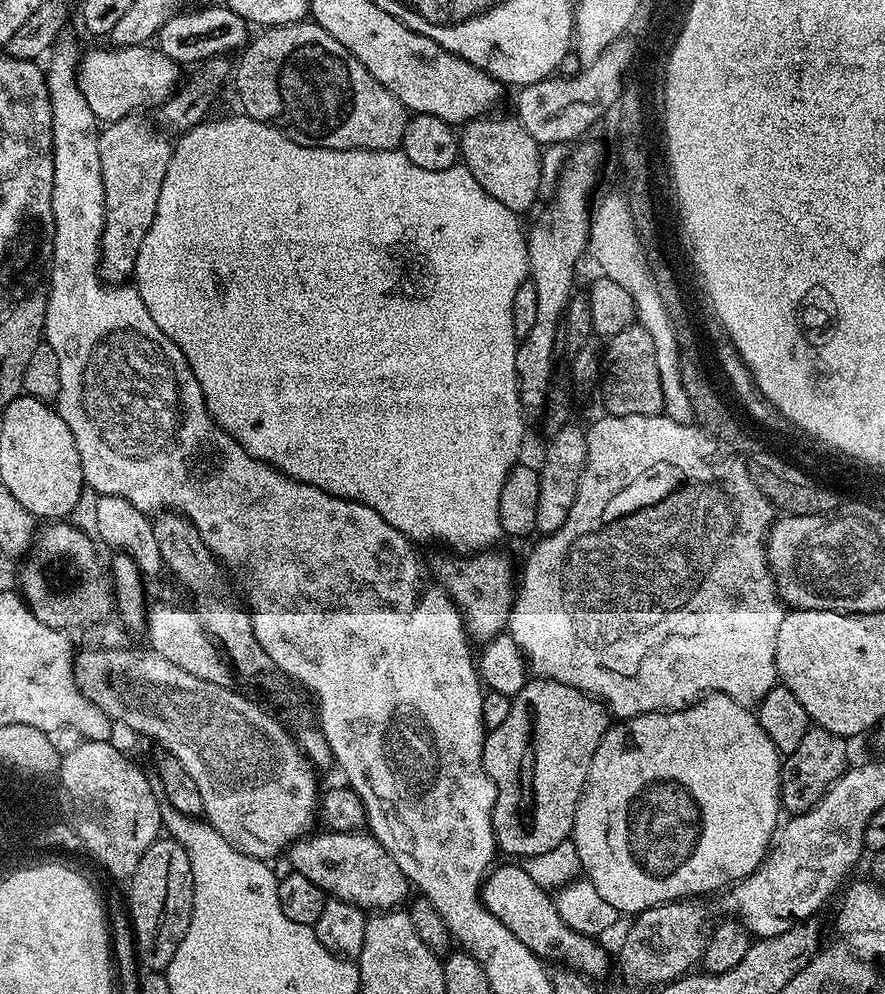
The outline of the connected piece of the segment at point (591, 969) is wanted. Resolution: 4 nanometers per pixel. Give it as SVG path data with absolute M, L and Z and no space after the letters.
M504 862L508 864L504 864L499 868L499 866L493 867L491 871L487 873L486 879L482 885L482 899L484 901L484 908L486 910L490 910L490 914L494 914L494 918L498 918L498 922L502 922L502 926L506 926L510 930L510 934L514 934L514 938L518 938L518 942L522 942L529 948L530 951L533 952L536 956L543 958L545 961L551 962L551 960L560 960L556 962L563 962L569 968L575 968L578 972L583 972L585 976L589 978L597 978L596 976L600 976L603 974L604 971L608 968L608 952L606 949L603 948L601 941L599 939L584 936L582 933L578 933L571 929L570 926L566 924L562 920L562 915L559 914L558 910L556 909L555 902L553 897L550 895L549 889L543 888L538 884L538 882L534 882L534 879L530 878L530 874L526 872L523 866L516 862Z

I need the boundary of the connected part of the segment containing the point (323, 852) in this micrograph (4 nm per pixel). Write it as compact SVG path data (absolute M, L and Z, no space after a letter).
M324 830L321 836L309 834L296 841L287 849L286 857L292 865L291 871L300 872L310 882L314 882L324 893L331 894L335 899L345 900L347 904L354 904L365 910L396 910L401 907L404 899L409 899L410 885L406 874L398 868L398 862L390 856L387 850L374 839L367 831L358 832L334 832Z

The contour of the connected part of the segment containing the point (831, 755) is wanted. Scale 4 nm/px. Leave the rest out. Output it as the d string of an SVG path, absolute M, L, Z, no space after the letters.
M809 727L806 738L794 751L783 757L780 765L780 802L783 811L788 814L805 812L817 804L830 790L830 786L844 772L848 771L849 741L825 728Z

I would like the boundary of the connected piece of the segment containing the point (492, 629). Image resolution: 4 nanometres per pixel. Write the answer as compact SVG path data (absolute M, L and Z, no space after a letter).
M485 550L457 558L448 554L445 560L436 564L436 576L448 596L456 603L457 610L464 617L464 626L473 641L487 642L501 635L507 629L512 613L512 601L518 591L517 581L512 581L512 564L500 550Z

